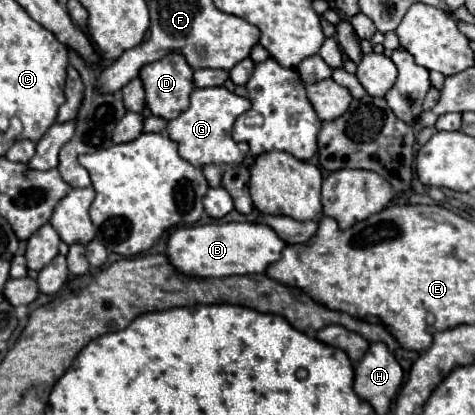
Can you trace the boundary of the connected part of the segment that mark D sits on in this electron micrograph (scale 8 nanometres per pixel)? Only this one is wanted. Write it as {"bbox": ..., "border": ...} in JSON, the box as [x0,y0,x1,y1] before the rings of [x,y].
{"bbox":[139,53,195,121],"border":[[[167,53],[159,61],[143,65],[139,71],[139,79],[143,81],[145,107],[151,111],[151,115],[161,117],[165,121],[171,121],[189,107],[189,95],[195,89],[193,69],[189,67],[189,63],[185,61],[185,57],[181,53]]]}

